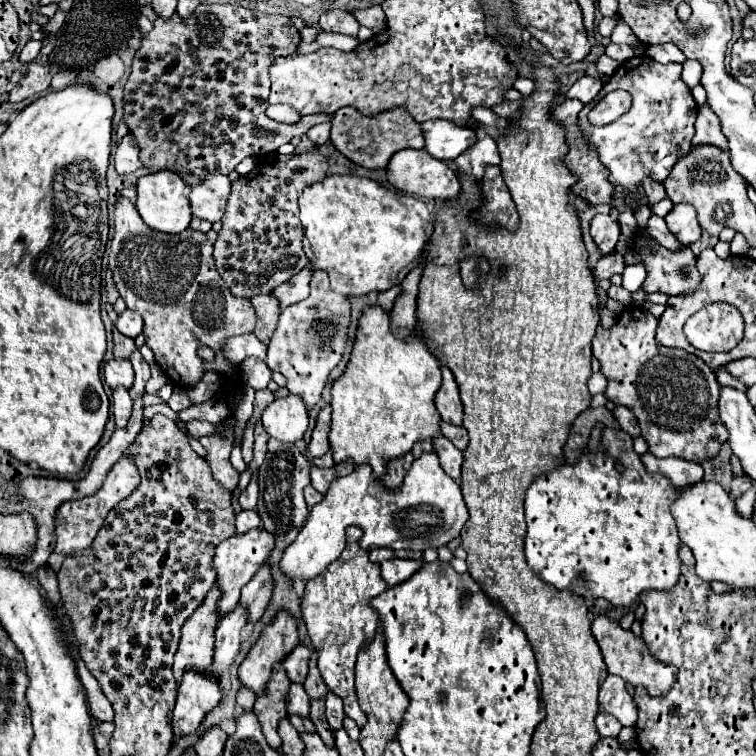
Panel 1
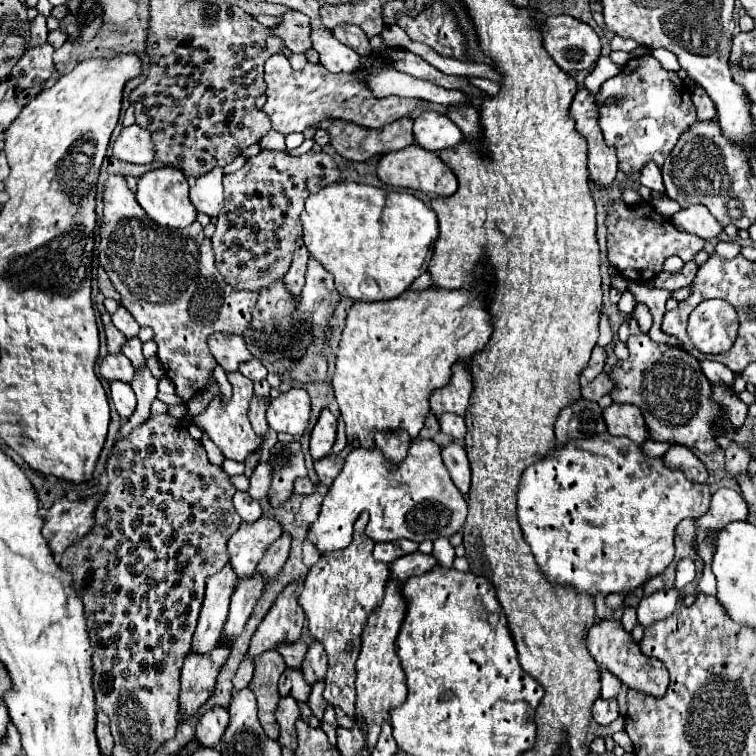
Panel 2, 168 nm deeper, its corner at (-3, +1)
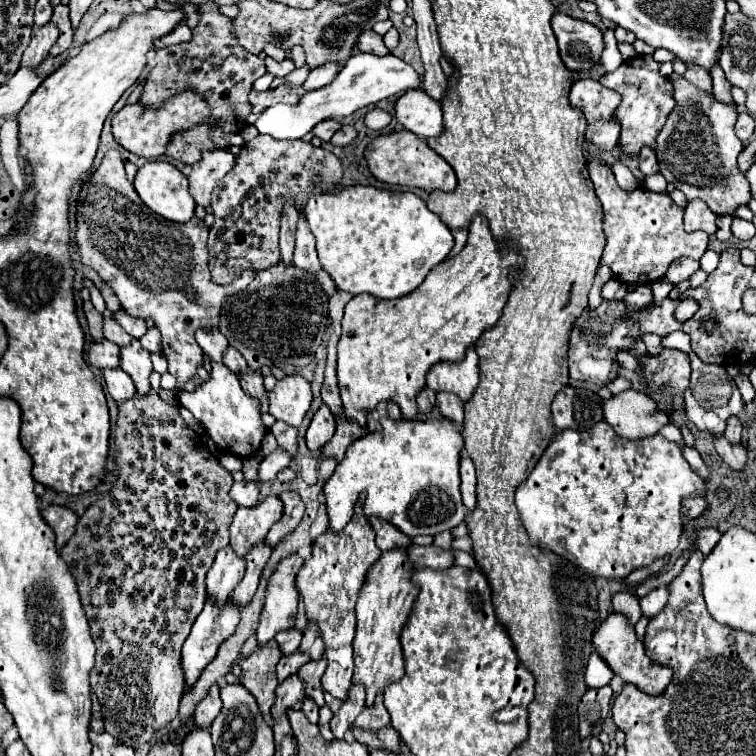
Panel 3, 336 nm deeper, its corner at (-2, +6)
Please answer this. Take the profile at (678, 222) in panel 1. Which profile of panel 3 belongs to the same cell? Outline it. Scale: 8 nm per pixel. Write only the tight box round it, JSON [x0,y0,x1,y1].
[684,200,716,234]

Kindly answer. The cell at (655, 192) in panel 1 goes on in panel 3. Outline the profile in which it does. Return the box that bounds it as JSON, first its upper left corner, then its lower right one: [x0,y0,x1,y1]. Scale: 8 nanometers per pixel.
[638,146,658,176]

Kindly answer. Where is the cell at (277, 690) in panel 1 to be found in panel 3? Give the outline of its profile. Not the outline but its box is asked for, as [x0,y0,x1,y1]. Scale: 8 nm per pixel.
[238,640,280,726]

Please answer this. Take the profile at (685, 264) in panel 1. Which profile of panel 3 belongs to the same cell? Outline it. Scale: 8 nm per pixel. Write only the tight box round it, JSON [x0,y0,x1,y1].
[666,258,700,284]

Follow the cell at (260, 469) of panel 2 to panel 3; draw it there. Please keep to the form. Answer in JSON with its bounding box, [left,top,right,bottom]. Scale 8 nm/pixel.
[258,446,292,484]

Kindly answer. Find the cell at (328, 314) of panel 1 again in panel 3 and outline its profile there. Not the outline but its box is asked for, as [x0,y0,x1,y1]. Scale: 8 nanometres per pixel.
[292,204,322,274]

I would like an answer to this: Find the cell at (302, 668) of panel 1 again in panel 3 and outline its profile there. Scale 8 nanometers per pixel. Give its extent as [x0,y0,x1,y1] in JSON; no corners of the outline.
[274,628,302,656]

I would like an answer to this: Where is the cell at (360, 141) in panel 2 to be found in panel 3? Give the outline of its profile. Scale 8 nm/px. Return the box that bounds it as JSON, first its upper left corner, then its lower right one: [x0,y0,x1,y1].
[332,126,356,146]

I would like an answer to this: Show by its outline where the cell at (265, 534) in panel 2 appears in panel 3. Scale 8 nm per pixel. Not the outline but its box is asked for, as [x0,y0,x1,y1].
[230,496,284,556]

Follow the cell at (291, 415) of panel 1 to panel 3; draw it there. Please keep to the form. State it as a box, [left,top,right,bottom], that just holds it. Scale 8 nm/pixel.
[268,374,312,426]

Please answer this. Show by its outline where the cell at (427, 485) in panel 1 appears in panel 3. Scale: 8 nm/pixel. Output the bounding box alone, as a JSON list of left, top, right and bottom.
[324,418,466,538]

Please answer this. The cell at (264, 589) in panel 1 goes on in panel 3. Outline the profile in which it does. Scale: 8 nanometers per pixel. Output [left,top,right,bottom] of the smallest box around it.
[266,492,304,546]

